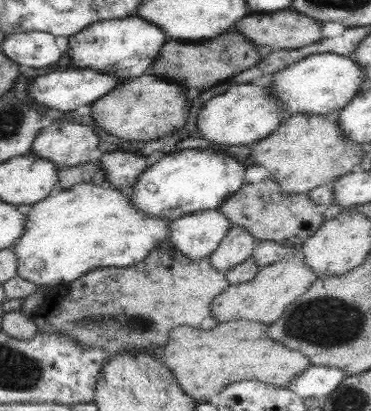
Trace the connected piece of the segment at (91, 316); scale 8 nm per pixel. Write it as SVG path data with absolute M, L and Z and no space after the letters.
M162 240L162 243L158 244L156 248L153 248L149 254L146 255L144 260L134 264L134 266L124 268L108 267L94 269L93 271L88 271L84 276L74 282L64 284L57 288L51 288L48 294L45 295L43 304L33 310L32 318L39 327L40 332L58 333L62 336L70 336L78 343L84 345L84 347L104 348L110 352L112 356L116 355L116 353L121 353L122 351L143 350L148 348L158 349L166 344L169 339L169 332L175 327L188 326L202 331L208 331L215 328L218 323L213 318L213 298L221 295L221 293L225 291L225 288L229 285L230 284L225 279L225 276L222 273L219 273L217 269L210 264L208 257L204 257L196 261L190 261L190 259L186 259L181 252L173 250L172 245L168 244L167 241Z

